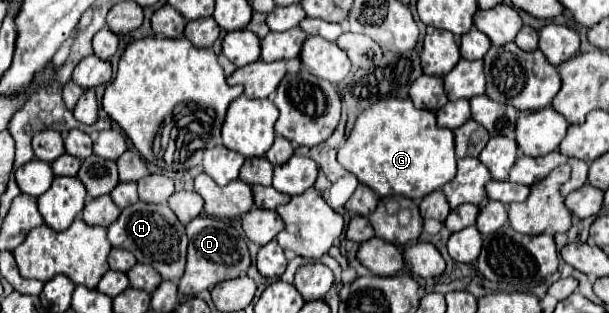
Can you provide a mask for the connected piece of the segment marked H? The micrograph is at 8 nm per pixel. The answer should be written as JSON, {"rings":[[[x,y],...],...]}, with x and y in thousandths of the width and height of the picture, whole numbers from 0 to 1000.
{"rings":[[[225,642],[205,661],[189,712],[179,719],[176,757],[186,789],[212,796],[228,840],[248,847],[268,891],[291,898],[304,866],[304,815],[307,815],[307,751],[304,719],[291,706],[287,681],[278,655],[248,655]]]}

